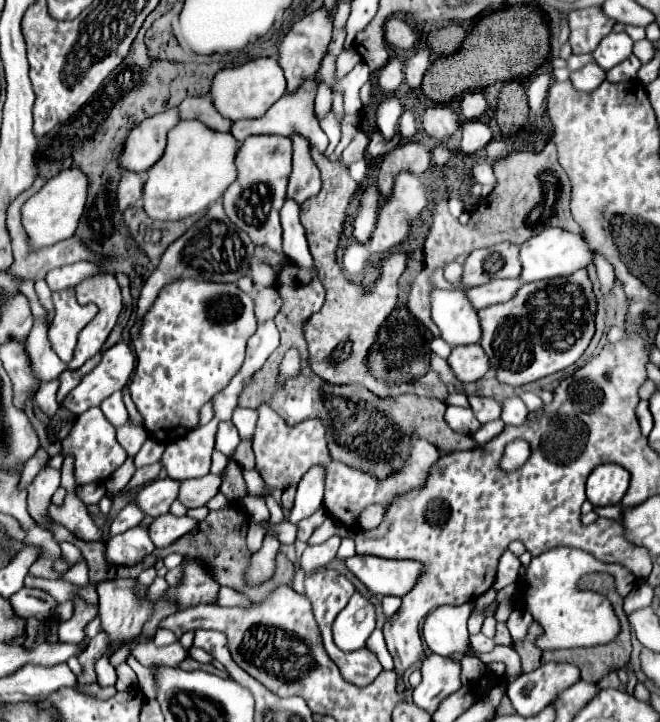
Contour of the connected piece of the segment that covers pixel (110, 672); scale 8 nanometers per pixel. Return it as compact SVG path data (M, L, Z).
M103 656L101 660L97 660L95 672L97 672L97 682L99 682L101 686L113 686L115 680L117 680L115 668L107 662L107 656Z

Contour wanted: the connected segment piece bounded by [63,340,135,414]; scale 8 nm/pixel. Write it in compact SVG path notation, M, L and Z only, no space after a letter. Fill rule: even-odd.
M117 342L111 346L101 362L79 382L77 388L69 392L63 400L65 408L73 414L81 414L93 406L99 406L113 392L123 390L135 370L135 356L127 342Z

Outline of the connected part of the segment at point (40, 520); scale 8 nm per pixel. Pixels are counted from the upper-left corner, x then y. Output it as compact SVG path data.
M49 464L43 466L43 470L35 476L35 482L27 488L27 510L29 516L35 520L35 524L47 532L51 532L51 526L55 524L53 518L49 518L47 508L51 506L51 496L61 484L61 470L51 468Z

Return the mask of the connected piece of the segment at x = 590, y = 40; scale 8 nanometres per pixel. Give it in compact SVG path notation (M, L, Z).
M597 6L569 12L569 44L573 52L593 52L601 38L611 32L613 24L615 22L603 16Z

